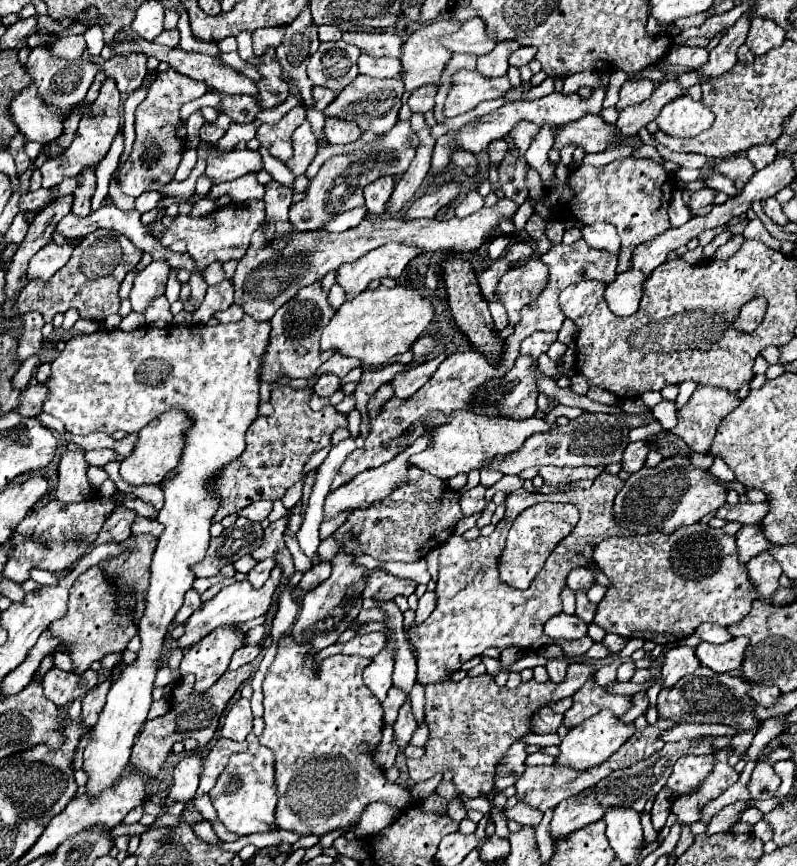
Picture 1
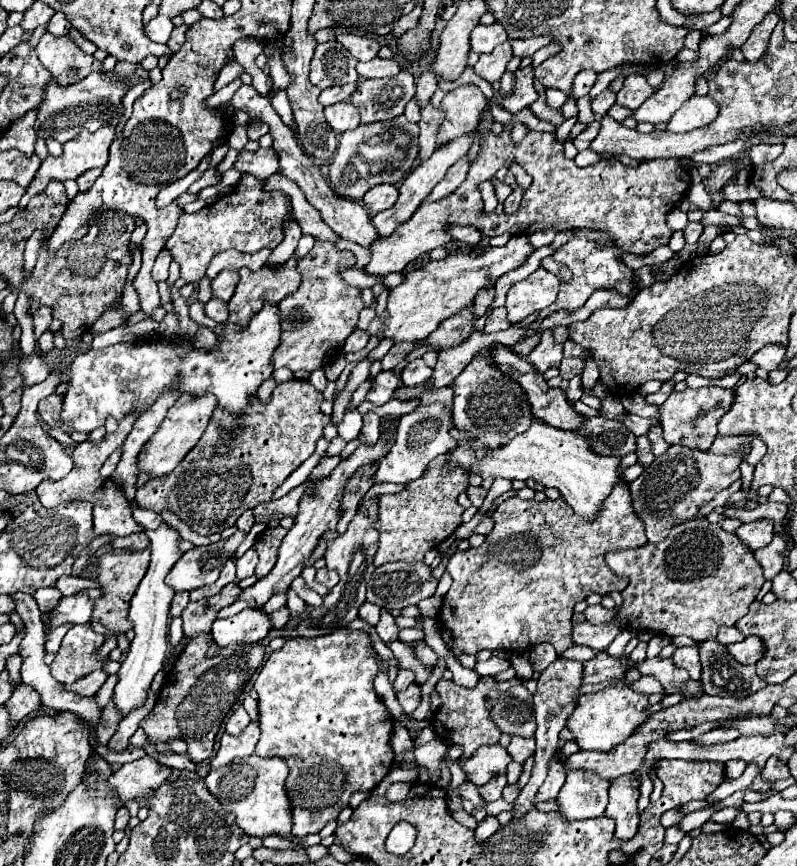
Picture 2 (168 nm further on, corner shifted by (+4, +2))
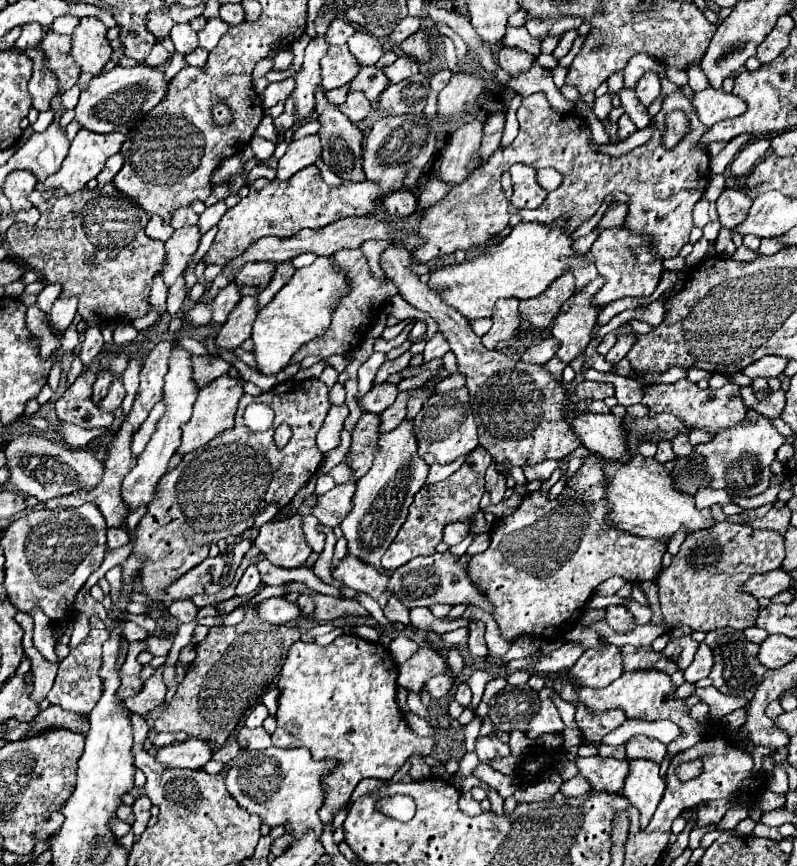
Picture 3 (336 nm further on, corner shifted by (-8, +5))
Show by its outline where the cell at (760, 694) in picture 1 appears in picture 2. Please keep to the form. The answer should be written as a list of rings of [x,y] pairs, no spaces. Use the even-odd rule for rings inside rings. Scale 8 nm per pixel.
[[[708,639],[700,645],[700,661],[702,661],[702,683],[708,695],[722,697],[744,697],[744,693],[754,693],[766,687],[756,675],[754,665],[740,665],[734,661],[726,645],[720,645],[716,639]]]

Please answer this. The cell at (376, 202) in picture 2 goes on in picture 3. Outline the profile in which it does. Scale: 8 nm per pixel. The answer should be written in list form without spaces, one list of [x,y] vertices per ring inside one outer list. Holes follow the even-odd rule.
[[[406,190],[386,196],[382,204],[384,204],[386,212],[394,218],[408,218],[416,212],[416,206],[418,206],[416,196],[412,192],[406,192]]]

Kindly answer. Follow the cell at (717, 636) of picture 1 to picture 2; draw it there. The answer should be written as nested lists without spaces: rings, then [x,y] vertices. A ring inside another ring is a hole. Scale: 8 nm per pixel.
[[[722,627],[722,629],[718,629],[718,635],[716,635],[716,641],[720,641],[722,645],[742,641],[742,639],[744,639],[744,635],[736,627]]]

